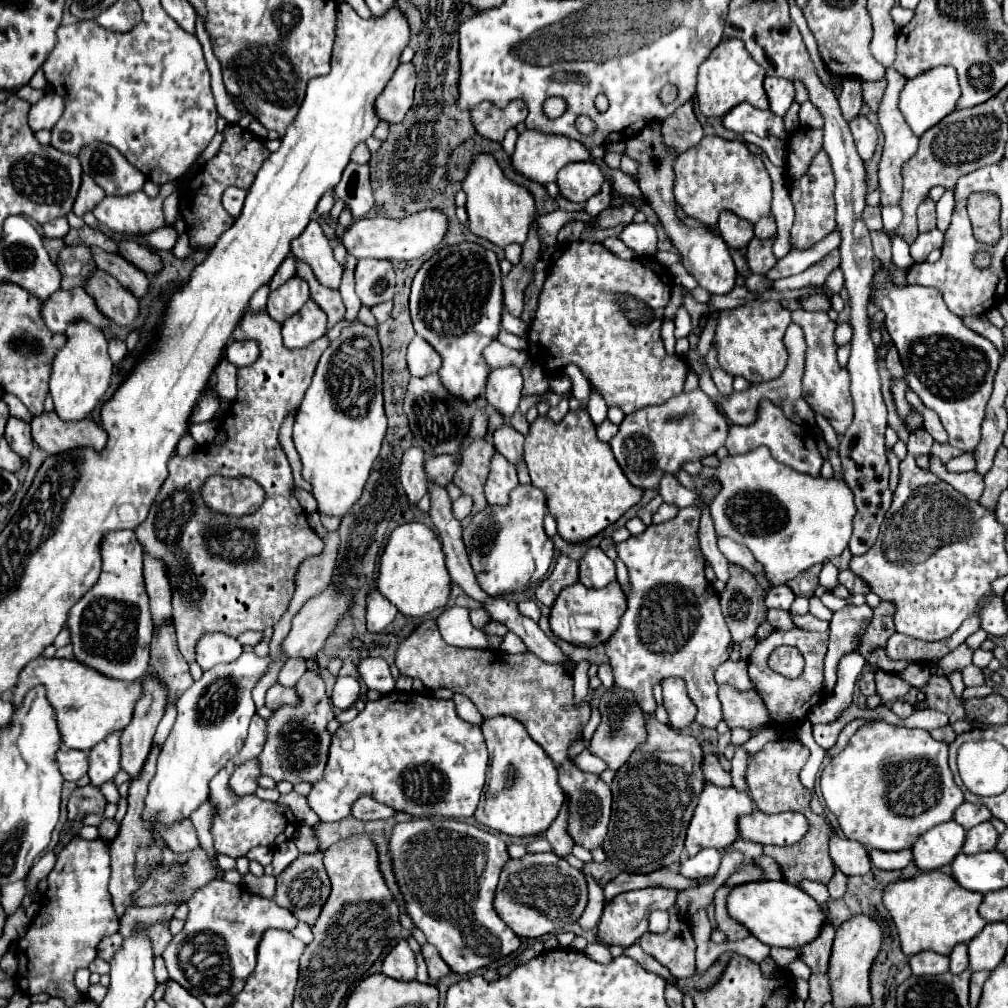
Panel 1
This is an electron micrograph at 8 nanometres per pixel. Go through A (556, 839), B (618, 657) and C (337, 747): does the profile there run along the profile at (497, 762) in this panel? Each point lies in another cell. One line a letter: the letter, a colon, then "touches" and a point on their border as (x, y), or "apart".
A: touches (555, 819)
B: apart
C: touches (481, 795)

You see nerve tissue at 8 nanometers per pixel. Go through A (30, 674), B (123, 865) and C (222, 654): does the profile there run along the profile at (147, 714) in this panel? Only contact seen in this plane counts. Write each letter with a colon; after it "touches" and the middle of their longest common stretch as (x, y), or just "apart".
A: touches (135, 706)
B: touches (146, 764)
C: apart

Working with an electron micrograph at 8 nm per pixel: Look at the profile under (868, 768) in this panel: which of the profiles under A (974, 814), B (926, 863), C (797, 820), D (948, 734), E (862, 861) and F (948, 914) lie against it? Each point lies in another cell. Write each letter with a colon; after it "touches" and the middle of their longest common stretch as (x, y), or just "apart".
A: touches (956, 808)
B: touches (929, 829)
C: apart
D: touches (937, 739)
E: touches (854, 840)
F: apart

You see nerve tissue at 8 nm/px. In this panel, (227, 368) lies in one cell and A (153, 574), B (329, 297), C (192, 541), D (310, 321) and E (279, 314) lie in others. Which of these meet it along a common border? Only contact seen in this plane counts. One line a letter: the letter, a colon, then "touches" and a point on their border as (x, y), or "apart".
A: apart
B: apart
C: touches (236, 384)
D: apart
E: apart

